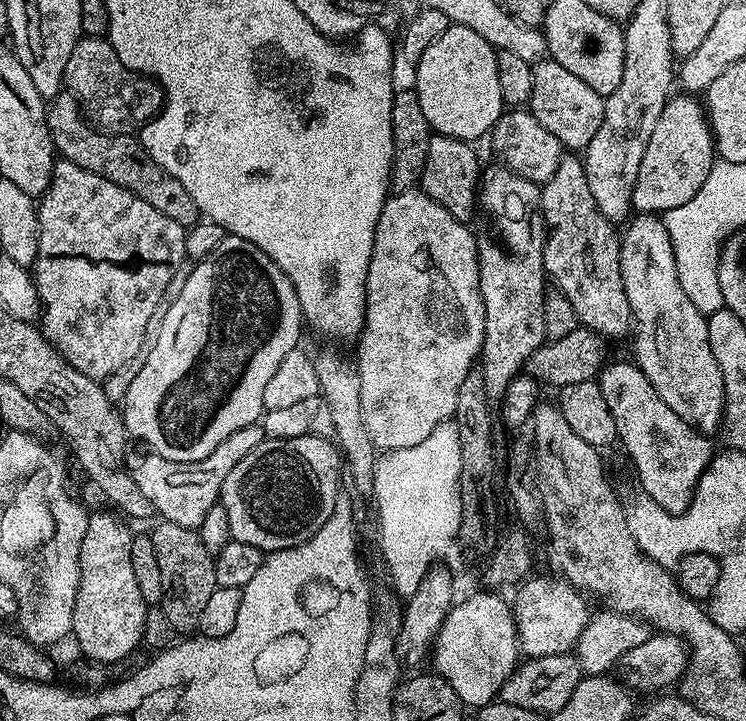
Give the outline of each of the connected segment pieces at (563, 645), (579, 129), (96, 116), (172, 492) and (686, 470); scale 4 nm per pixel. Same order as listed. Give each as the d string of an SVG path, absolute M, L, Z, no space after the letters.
M535 576L519 585L520 593L514 599L516 633L520 639L521 653L528 658L571 653L590 619L588 604L584 601L587 600L585 593L563 578L547 580L544 576Z
M551 58L535 61L532 69L532 98L530 111L558 142L568 150L583 150L587 148L590 138L598 134L598 128L602 126L604 114L604 97L599 96L582 78L570 74L566 66Z
M84 36L76 43L70 62L66 62L64 83L67 91L76 95L87 119L113 136L132 136L154 115L148 92L140 85L141 77L122 66L122 58L114 54L114 46L106 38Z
M255 423L242 426L242 430L234 430L226 442L214 446L214 450L198 462L174 462L170 458L162 458L157 452L144 450L144 453L133 451L125 456L124 466L134 478L138 490L150 498L153 509L161 512L159 515L163 519L178 522L178 526L199 529L210 506L220 503L220 491L226 482L226 474L230 474L230 470L238 466L238 462L242 462L242 458L246 458L246 454L250 454L250 450L254 450L254 446L264 439L263 427Z
M635 362L628 364L611 364L605 363L598 375L598 383L602 390L602 398L606 398L606 406L610 406L610 414L614 414L614 426L619 443L624 443L624 448L628 451L628 456L632 459L632 464L636 467L636 476L640 479L643 495L649 496L662 510L667 512L684 512L690 506L690 502L696 493L698 482L702 474L708 469L708 463L714 455L714 447L707 435L701 434L696 429L691 428L662 398L658 398L658 390L642 374L642 370Z

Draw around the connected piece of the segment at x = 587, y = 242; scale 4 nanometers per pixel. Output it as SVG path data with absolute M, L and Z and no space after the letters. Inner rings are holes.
M565 154L558 162L558 170L542 186L540 208L544 212L544 271L547 279L552 280L555 287L566 298L570 298L570 306L574 306L577 321L590 331L603 338L610 336L627 337L633 331L630 302L626 302L626 290L622 286L622 266L620 265L621 237L612 221L605 218L602 210L598 210L598 202L594 202L594 194L590 194L590 182L586 182L584 161L579 155Z

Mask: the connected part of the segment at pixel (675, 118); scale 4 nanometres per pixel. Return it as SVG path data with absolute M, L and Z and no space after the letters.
M676 94L662 110L662 118L654 126L654 134L650 134L650 142L646 142L646 154L642 154L642 166L638 166L638 182L634 186L632 207L640 214L663 214L674 210L674 206L682 206L682 202L690 202L694 194L706 182L706 174L710 174L717 159L716 145L712 143L712 125L708 122L706 108L700 104L695 95Z

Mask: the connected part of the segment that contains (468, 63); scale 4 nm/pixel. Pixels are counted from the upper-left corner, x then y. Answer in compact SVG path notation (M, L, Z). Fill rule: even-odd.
M449 23L446 34L422 54L414 66L414 90L433 133L469 142L476 142L479 136L487 137L491 133L498 118L506 111L502 86L498 86L496 54L497 49L492 48L478 30L454 23Z

